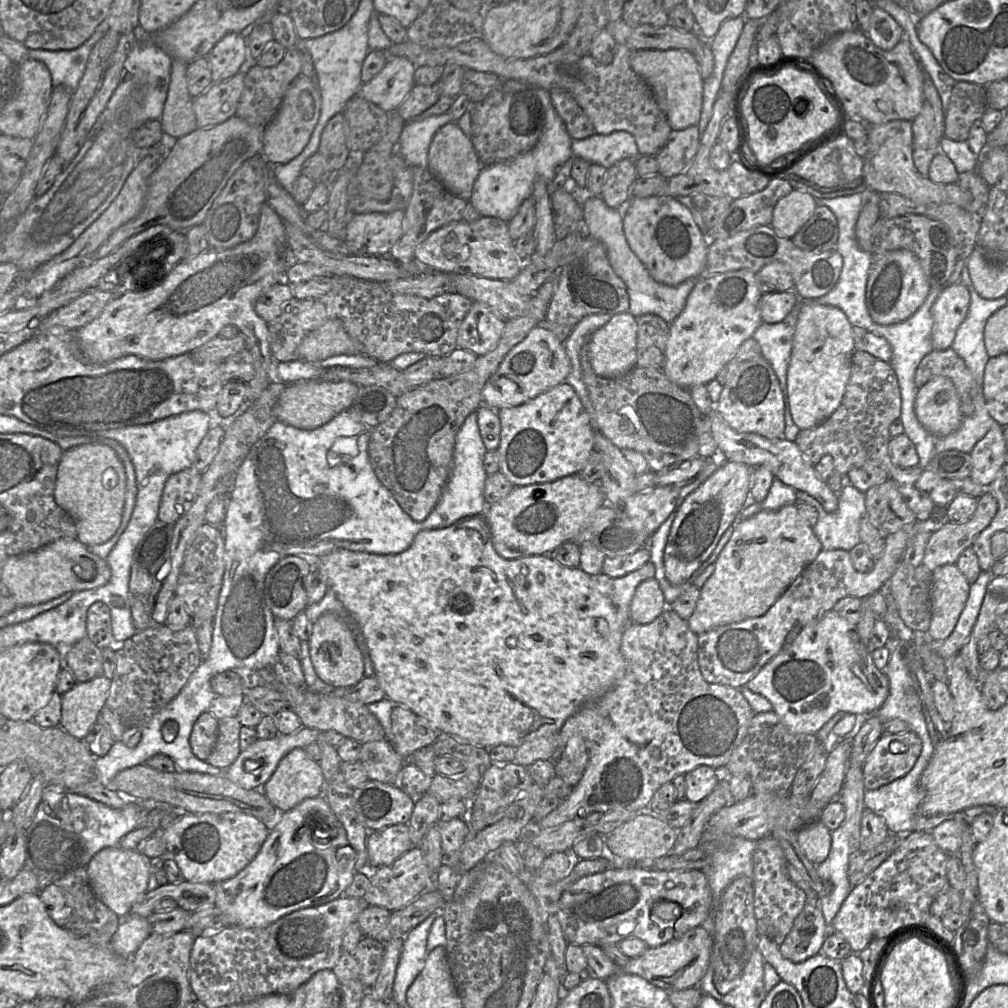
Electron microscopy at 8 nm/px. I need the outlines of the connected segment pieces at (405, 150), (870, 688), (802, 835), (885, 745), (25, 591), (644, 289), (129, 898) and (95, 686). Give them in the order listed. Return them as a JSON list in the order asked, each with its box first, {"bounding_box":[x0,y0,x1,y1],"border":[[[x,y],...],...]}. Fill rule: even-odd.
[{"bounding_box":[397,113,454,167],"border":[[[449,113],[406,122],[399,137],[397,151],[410,166],[428,167],[432,138],[443,125],[454,122]]]},{"bounding_box":[745,610,889,734],"border":[[[833,610],[811,625],[802,627],[794,640],[786,644],[745,686],[764,696],[772,704],[788,730],[795,734],[815,734],[839,711],[855,714],[861,719],[875,713],[889,695],[889,680],[884,671],[874,665],[868,645],[859,637],[856,625]]]},{"bounding_box":[797,820,831,865],"border":[[[819,820],[809,822],[797,831],[797,840],[805,856],[815,865],[829,855],[831,831]]]},{"bounding_box":[862,731,921,790],"border":[[[913,731],[881,736],[862,766],[865,790],[876,790],[906,775],[921,750],[921,739]]]},{"bounding_box":[2,539,111,606],"border":[[[59,539],[36,551],[10,557],[3,566],[2,582],[18,606],[48,602],[67,592],[94,589],[107,584],[111,570],[106,559],[90,552],[77,539]]]},{"bounding_box":[581,196,698,324],"border":[[[600,196],[589,197],[583,201],[581,207],[583,210],[582,226],[586,230],[585,234],[599,240],[606,246],[608,260],[613,271],[627,287],[629,312],[634,317],[655,314],[671,324],[683,311],[698,278],[687,279],[677,286],[656,282],[626,241],[623,233],[623,207],[611,208]]]},{"bounding_box":[85,846,152,919],"border":[[[119,846],[104,848],[96,853],[85,867],[90,887],[96,897],[121,919],[130,915],[133,903],[148,891],[152,869],[150,859],[141,851],[127,850]]]},{"bounding_box":[60,676,112,740],"border":[[[105,676],[77,682],[62,695],[60,727],[73,737],[84,740],[99,720],[112,680]]]}]

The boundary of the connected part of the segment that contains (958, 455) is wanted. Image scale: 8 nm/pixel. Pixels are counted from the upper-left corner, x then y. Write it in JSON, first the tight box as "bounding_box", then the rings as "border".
{"bounding_box":[927,450,972,479],"border":[[[948,450],[935,454],[927,469],[947,479],[965,479],[972,472],[971,454]]]}

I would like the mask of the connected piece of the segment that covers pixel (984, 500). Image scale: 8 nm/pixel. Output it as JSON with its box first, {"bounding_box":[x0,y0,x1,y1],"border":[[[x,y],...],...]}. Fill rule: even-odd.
{"bounding_box":[922,492,998,570],"border":[[[985,492],[978,498],[977,509],[964,523],[945,520],[942,526],[933,532],[927,542],[922,564],[930,570],[946,564],[955,564],[961,553],[972,546],[998,510],[998,502],[992,493]]]}

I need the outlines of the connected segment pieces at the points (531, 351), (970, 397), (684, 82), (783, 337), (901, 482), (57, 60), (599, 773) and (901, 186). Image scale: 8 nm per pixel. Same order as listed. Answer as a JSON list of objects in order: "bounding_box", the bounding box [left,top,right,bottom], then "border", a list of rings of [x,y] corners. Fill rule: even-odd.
[{"bounding_box":[482,326,571,410],"border":[[[536,326],[505,356],[496,372],[488,379],[482,391],[482,406],[494,410],[520,406],[545,391],[566,381],[571,362],[555,334]]]},{"bounding_box":[915,348,978,418],"border":[[[951,348],[933,350],[922,359],[915,373],[915,385],[920,388],[936,376],[944,376],[952,381],[963,418],[971,416],[975,410],[978,386],[964,360]]]},{"bounding_box":[630,49,704,130],"border":[[[685,49],[636,50],[630,56],[630,66],[651,88],[672,130],[683,130],[698,124],[704,81],[692,52]]]},{"bounding_box":[752,305,800,401],"border":[[[797,305],[780,323],[761,323],[752,336],[760,346],[761,356],[771,365],[779,380],[784,401],[785,392],[787,392],[787,369],[792,351],[793,336],[798,321],[799,309],[800,305]]]},{"bounding_box":[794,351,936,521],"border":[[[855,351],[851,358],[851,374],[841,404],[820,425],[801,430],[794,443],[811,465],[823,456],[833,458],[835,472],[842,477],[863,465],[878,465],[895,481],[905,503],[917,520],[925,521],[936,513],[934,502],[918,488],[917,482],[923,469],[919,466],[900,468],[891,461],[888,444],[891,440],[889,427],[901,414],[901,394],[898,380],[890,363],[885,363],[865,351]]]},{"bounding_box":[28,19,107,91],"border":[[[105,19],[92,36],[78,48],[58,51],[28,49],[28,58],[41,61],[47,66],[53,87],[65,85],[73,91],[84,75],[92,48],[105,35],[107,28]]]},{"bounding_box":[529,561,755,829],"border":[[[650,561],[621,577],[610,577],[602,572],[591,575],[598,591],[614,605],[619,625],[625,628],[620,647],[625,662],[624,673],[606,694],[584,704],[564,722],[558,733],[559,750],[571,737],[581,736],[586,743],[589,761],[569,796],[547,816],[532,823],[529,829],[558,827],[594,812],[608,813],[620,809],[637,813],[651,811],[648,806],[663,784],[701,765],[714,769],[725,768],[733,751],[746,735],[755,712],[739,689],[709,683],[704,679],[698,664],[698,635],[689,628],[686,620],[666,608],[649,624],[632,622],[630,604],[635,590],[641,582],[654,575],[655,566]]]},{"bounding_box":[863,120,970,206],"border":[[[892,120],[871,126],[868,134],[869,150],[863,157],[863,182],[867,189],[881,195],[895,193],[921,204],[954,204],[961,206],[968,203],[970,195],[965,195],[956,184],[939,184],[922,176],[913,162],[912,121]]]}]

